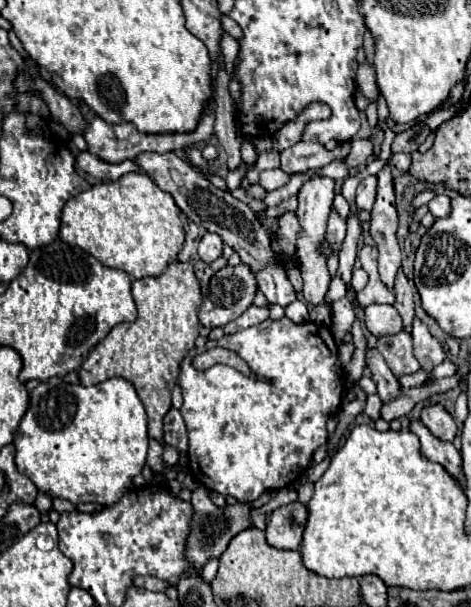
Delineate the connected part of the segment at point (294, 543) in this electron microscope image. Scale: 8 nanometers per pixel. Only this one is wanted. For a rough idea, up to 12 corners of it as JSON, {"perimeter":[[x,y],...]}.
{"perimeter":[[307,507],[275,509],[265,535],[275,549],[299,549]]}

